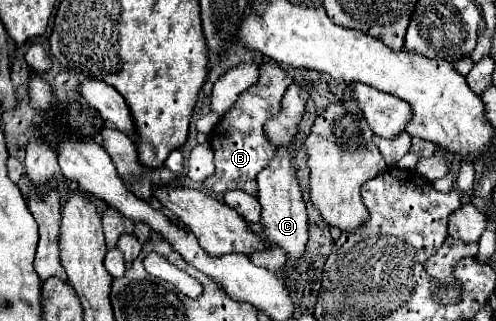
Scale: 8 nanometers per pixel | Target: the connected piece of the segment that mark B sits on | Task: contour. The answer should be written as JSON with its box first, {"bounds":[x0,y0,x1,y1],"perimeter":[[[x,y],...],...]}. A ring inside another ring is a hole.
{"bounds":[204,63,292,195],"perimeter":[[[264,63],[260,67],[260,81],[240,93],[236,103],[220,117],[220,123],[210,133],[210,147],[214,151],[214,165],[216,173],[204,181],[204,187],[214,193],[222,195],[230,189],[240,189],[248,195],[258,195],[256,175],[270,165],[276,155],[274,145],[264,135],[264,123],[280,113],[280,101],[286,87],[292,83],[292,77],[286,75],[276,63]]]}

